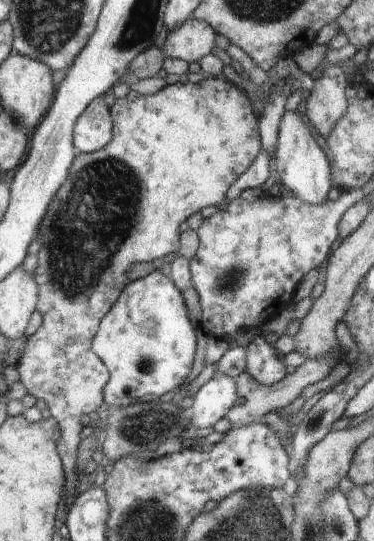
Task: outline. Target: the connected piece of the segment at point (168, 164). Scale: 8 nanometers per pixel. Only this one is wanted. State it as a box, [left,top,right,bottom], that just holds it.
[16,76,260,497]

